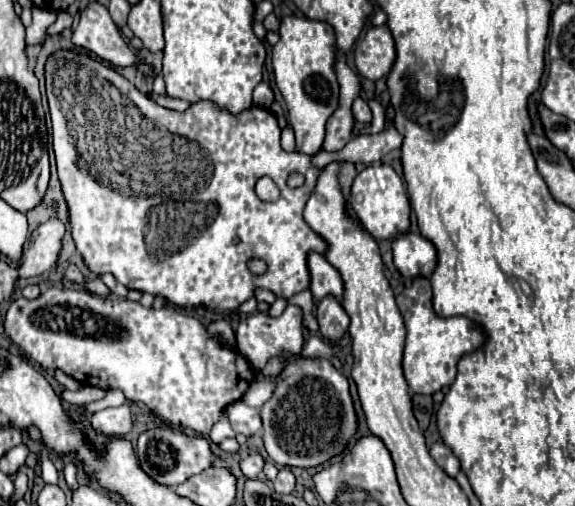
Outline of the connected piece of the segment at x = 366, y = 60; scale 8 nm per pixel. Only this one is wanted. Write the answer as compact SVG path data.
M387 25L371 27L355 47L357 71L367 79L377 81L389 75L393 63L395 63L395 43L389 27Z

